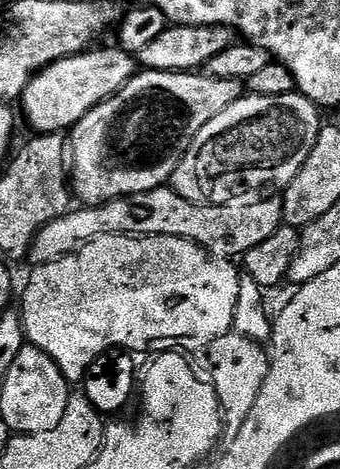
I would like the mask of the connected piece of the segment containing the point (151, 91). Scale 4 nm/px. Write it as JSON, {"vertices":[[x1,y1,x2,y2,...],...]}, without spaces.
{"vertices":[[140,70,117,94,109,96,105,102,96,105,92,111,85,113,85,117,80,123,76,123,74,127,70,128,69,183,73,188,74,198,78,200,80,204,94,205,96,203,108,203,109,201,120,199,126,195,145,193,146,191,152,191,153,189,164,186,164,184,170,180,171,176,175,174,177,165,185,157,185,153,189,149,191,142,197,137,197,133,201,133,201,129,205,129,205,125,209,125,209,121,213,121,213,117,217,117,217,113,229,109,229,105,233,105,238,99,243,98,244,94,244,84,237,79,218,79,208,73,192,73,190,71]]}

